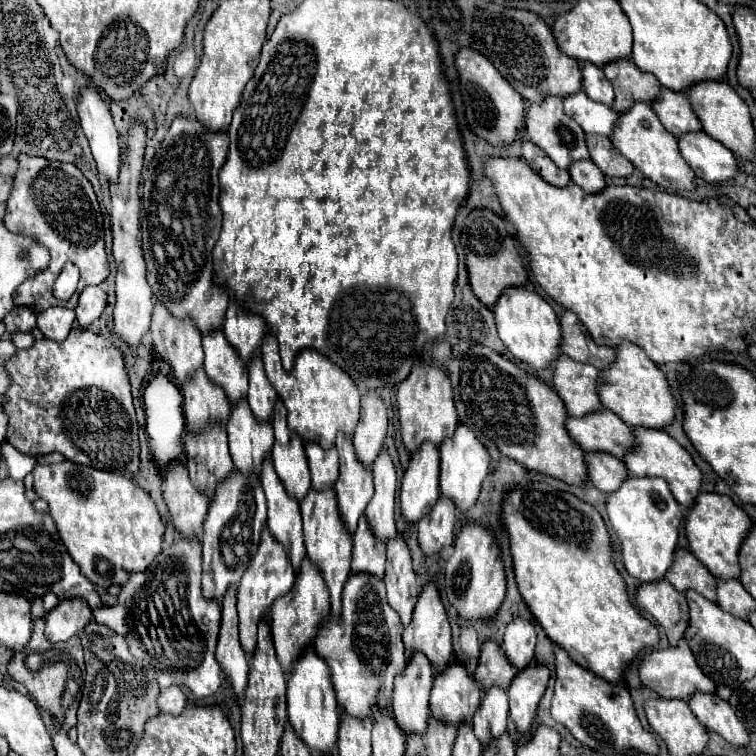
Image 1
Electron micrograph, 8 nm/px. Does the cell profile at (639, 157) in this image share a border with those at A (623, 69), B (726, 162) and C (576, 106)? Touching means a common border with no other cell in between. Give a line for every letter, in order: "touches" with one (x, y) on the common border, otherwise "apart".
A: touches (632, 104)
B: touches (683, 158)
C: touches (613, 124)

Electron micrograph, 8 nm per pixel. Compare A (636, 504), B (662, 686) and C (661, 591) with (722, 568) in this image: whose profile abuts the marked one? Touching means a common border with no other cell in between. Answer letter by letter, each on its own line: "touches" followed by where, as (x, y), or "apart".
A: touches (682, 519)
B: apart
C: apart

